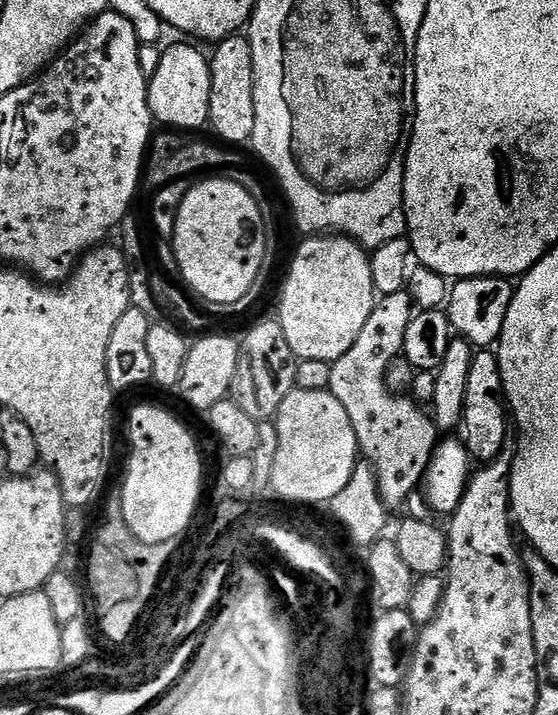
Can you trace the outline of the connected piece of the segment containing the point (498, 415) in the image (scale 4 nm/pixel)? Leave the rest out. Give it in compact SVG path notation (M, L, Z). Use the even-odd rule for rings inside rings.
M492 350L477 351L470 362L470 378L466 381L466 402L462 421L462 436L473 461L495 460L501 452L505 451L504 439L508 436L510 420L506 415L504 399L504 383L500 377L500 361L497 353Z

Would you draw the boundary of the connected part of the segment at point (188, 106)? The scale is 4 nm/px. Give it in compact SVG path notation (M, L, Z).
M184 42L188 44L172 44L169 48L165 47L160 53L160 61L158 62L158 70L154 70L154 74L151 76L148 82L148 105L152 111L153 121L157 125L169 124L172 128L200 128L205 127L208 124L208 115L210 114L210 60L207 55L204 56L195 48L197 45L192 42Z

